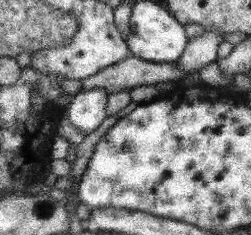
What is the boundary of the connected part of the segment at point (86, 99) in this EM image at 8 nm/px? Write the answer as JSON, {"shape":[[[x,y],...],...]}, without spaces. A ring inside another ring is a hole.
{"shape":[[[103,89],[82,90],[74,94],[64,111],[70,126],[84,135],[99,128],[106,117],[107,95]]]}

